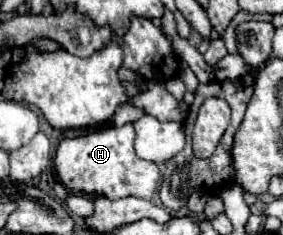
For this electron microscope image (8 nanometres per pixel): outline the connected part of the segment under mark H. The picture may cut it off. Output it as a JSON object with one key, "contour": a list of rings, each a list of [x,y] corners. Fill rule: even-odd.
{"contour":[[[125,124],[121,128],[109,126],[85,136],[63,138],[55,154],[55,172],[61,184],[67,190],[99,194],[109,200],[119,200],[127,196],[151,200],[157,190],[157,182],[161,182],[161,174],[157,164],[141,160],[135,154],[133,140],[135,140],[133,124]]]}

